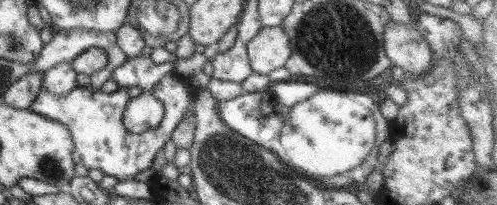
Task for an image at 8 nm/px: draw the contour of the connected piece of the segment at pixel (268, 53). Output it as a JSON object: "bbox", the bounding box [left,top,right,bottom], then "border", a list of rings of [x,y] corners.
{"bbox":[247,26,291,76],"border":[[[281,26],[264,27],[248,43],[247,56],[251,68],[267,76],[272,70],[285,67],[291,56],[290,41]]]}

